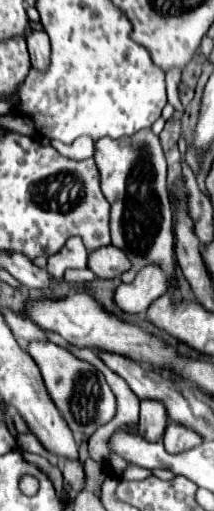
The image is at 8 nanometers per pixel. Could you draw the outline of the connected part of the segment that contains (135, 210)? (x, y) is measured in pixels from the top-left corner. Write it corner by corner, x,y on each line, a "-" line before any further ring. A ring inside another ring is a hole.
151,129
123,139
103,137
95,143
95,163
101,175
101,191
111,203
111,239
123,249
133,267
121,275
123,283
131,283
135,273
147,263
159,263
167,273
175,275
173,259
173,219
167,191
167,161
159,137

